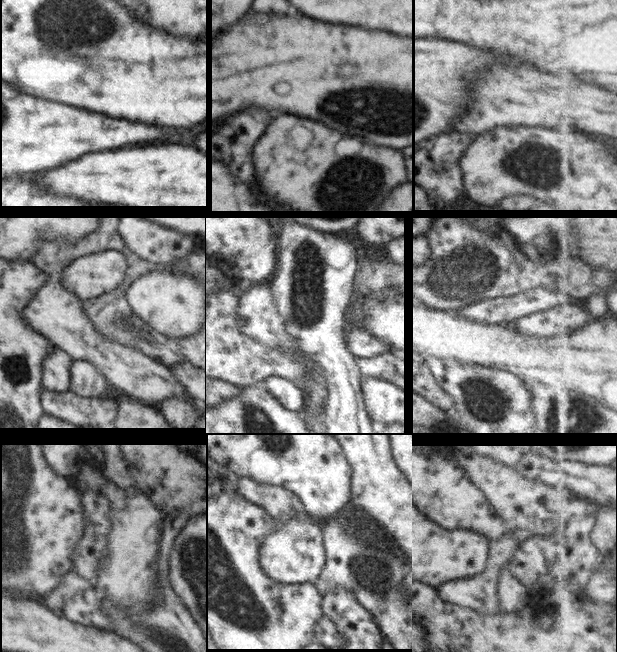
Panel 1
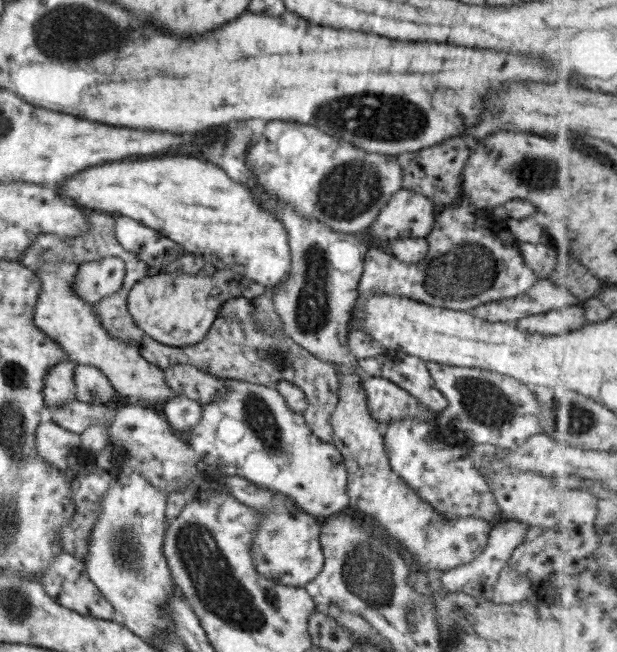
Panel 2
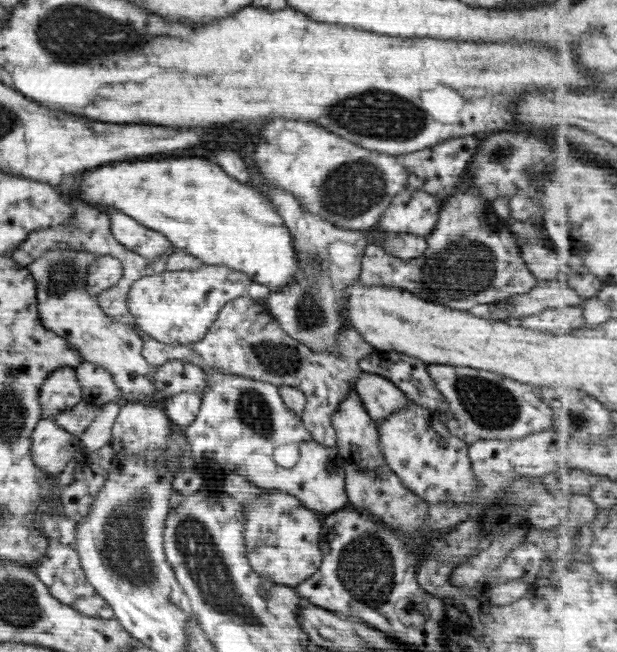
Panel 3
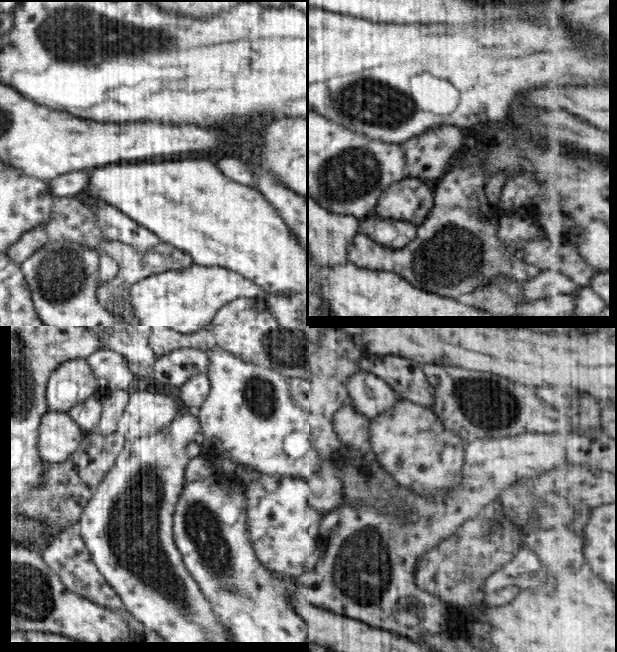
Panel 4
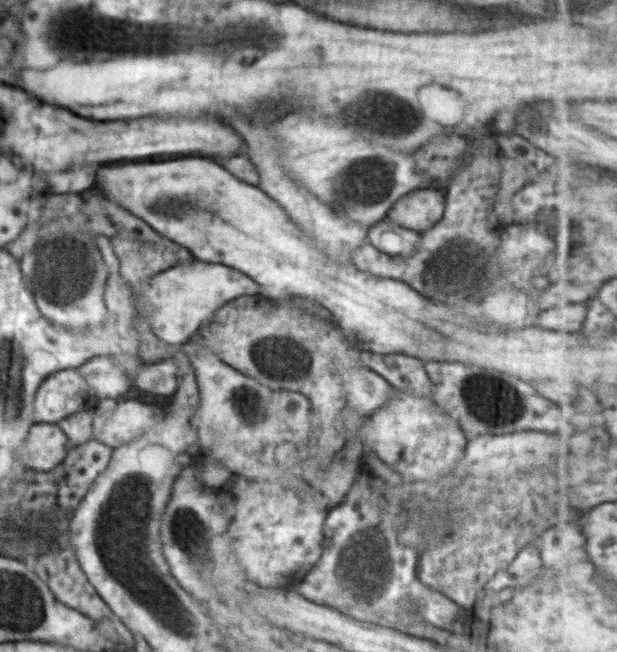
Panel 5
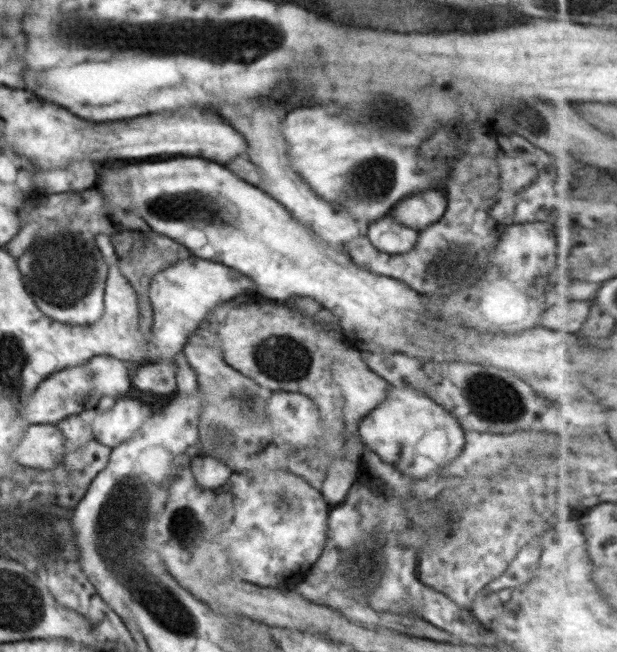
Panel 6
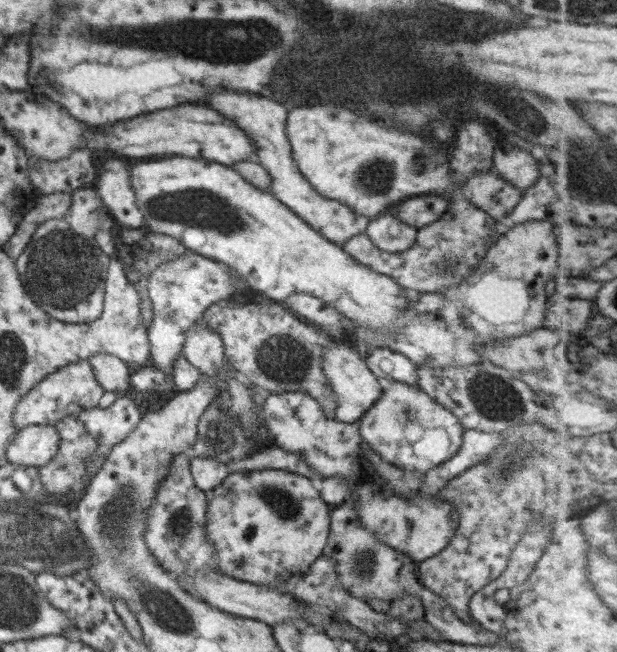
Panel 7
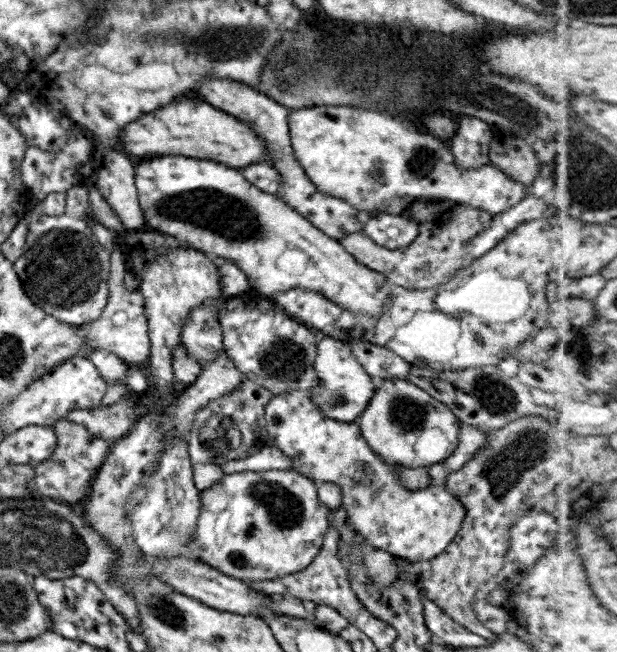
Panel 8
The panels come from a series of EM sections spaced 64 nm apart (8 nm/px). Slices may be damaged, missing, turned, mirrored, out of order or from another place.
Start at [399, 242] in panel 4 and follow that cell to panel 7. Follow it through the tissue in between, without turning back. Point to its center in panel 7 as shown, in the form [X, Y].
[387, 233]

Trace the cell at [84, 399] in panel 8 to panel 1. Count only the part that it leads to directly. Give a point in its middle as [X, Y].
[56, 366]

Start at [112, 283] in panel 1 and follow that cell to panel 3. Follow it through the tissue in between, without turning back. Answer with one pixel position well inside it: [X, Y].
[104, 274]

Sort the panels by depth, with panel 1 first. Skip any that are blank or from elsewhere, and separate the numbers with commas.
1, 2, 3, 4, 5, 6, 7, 8

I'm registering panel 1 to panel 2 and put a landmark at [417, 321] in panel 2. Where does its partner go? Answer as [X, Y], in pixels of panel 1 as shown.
[418, 319]

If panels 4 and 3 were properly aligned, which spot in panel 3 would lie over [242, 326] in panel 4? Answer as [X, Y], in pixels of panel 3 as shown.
[232, 336]

